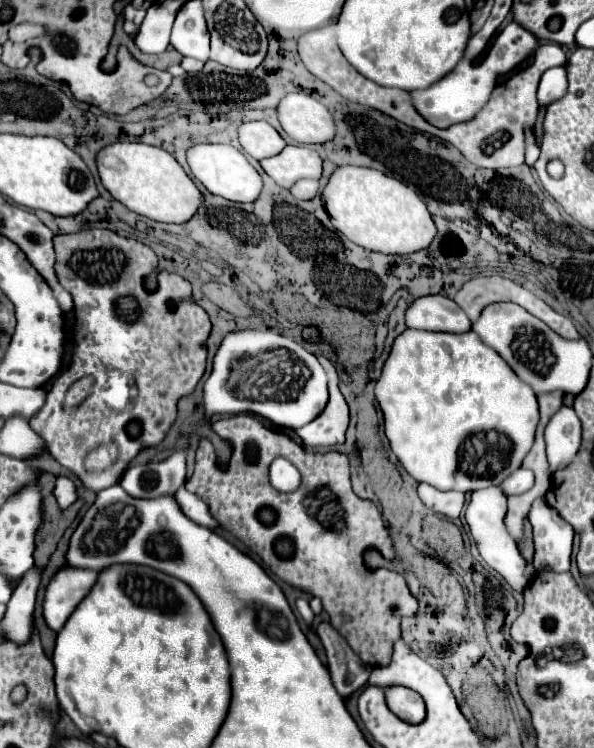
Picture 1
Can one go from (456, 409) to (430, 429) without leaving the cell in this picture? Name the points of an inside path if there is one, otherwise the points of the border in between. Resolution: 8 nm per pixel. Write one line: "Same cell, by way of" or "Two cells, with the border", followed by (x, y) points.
Same cell, by way of (440, 413)

